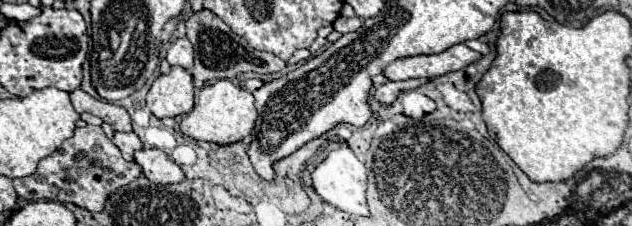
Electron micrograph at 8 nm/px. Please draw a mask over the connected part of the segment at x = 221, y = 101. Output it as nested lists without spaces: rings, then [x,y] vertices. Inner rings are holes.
[[[220,79],[212,85],[202,87],[192,111],[184,115],[184,119],[180,123],[180,131],[196,141],[202,139],[202,141],[226,145],[226,143],[236,143],[236,141],[246,139],[250,135],[250,131],[254,129],[256,117],[258,115],[256,115],[256,107],[254,107],[254,95],[250,91],[234,85],[228,79]]]

